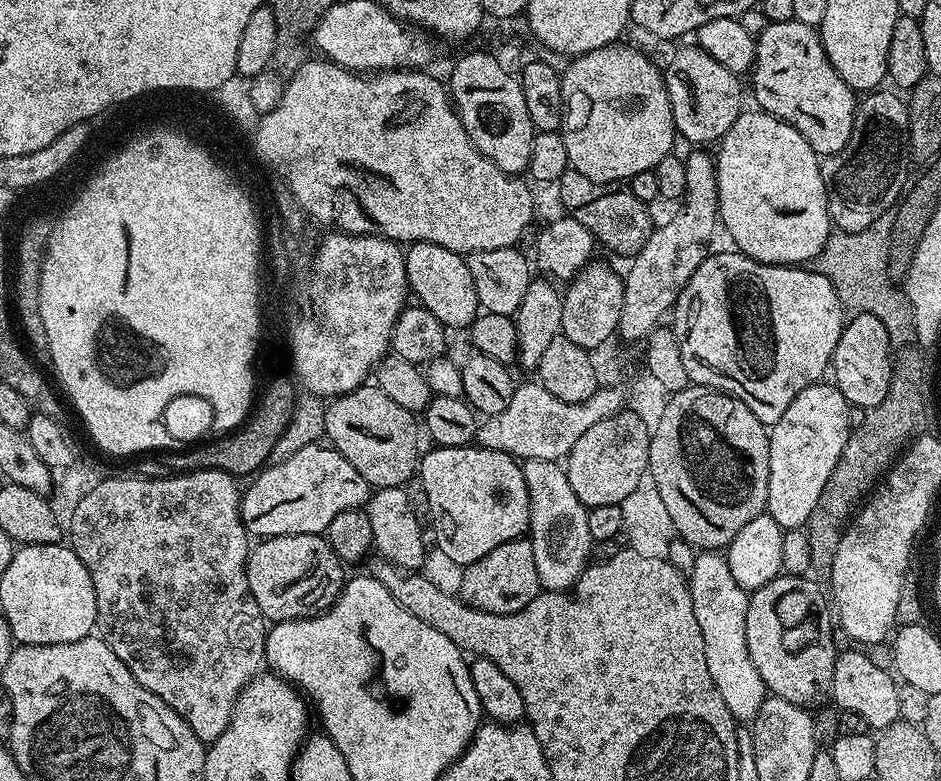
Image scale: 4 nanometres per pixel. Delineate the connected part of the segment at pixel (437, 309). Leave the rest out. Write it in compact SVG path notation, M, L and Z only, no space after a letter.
M418 242L417 244L409 243L407 245L404 261L406 262L408 287L411 295L420 299L417 300L419 307L430 310L430 314L434 314L434 318L438 318L438 322L442 322L445 329L467 329L481 311L478 294L474 290L474 278L470 278L470 266L467 259L459 252L446 250L446 246L438 246L434 242Z

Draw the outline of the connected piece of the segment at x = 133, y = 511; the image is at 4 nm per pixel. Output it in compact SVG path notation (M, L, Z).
M207 468L197 472L180 472L172 474L160 474L155 478L133 474L133 476L116 476L113 480L101 479L98 486L91 490L90 494L82 498L73 508L73 520L66 527L72 535L70 546L82 558L82 566L90 570L90 582L94 582L94 598L96 599L96 626L95 631L101 640L126 662L130 674L150 690L170 710L174 710L194 730L194 734L205 746L212 744L230 726L232 711L236 705L236 699L240 697L240 691L252 681L265 667L264 643L268 637L268 628L262 610L258 610L258 602L254 602L254 594L250 594L250 586L246 582L246 562L250 551L250 537L244 528L240 517L241 489L236 489L237 477L226 474L222 470Z

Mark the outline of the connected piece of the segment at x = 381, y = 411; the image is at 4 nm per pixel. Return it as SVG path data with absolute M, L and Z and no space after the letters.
M368 382L353 392L335 397L329 404L332 405L324 408L327 443L337 448L373 489L404 488L407 480L417 475L422 428L417 417L402 410L390 394Z

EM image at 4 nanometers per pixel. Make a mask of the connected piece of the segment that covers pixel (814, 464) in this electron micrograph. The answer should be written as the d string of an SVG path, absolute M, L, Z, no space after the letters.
M817 382L811 384L778 418L776 424L771 425L768 441L770 442L770 482L768 483L768 507L767 515L778 522L782 529L801 528L808 523L814 506L818 504L818 498L822 494L822 486L830 478L838 458L848 441L848 400L831 383Z

